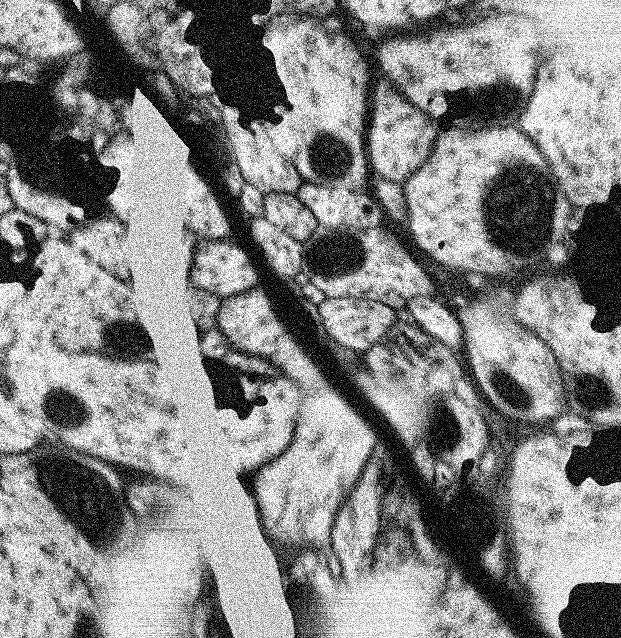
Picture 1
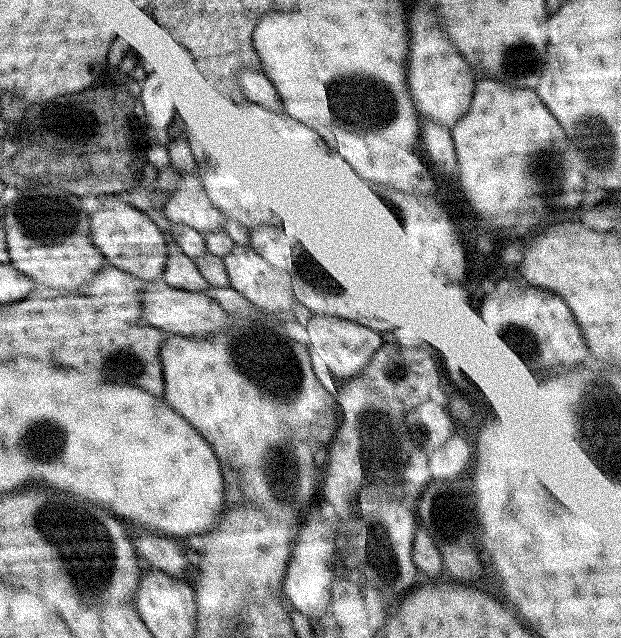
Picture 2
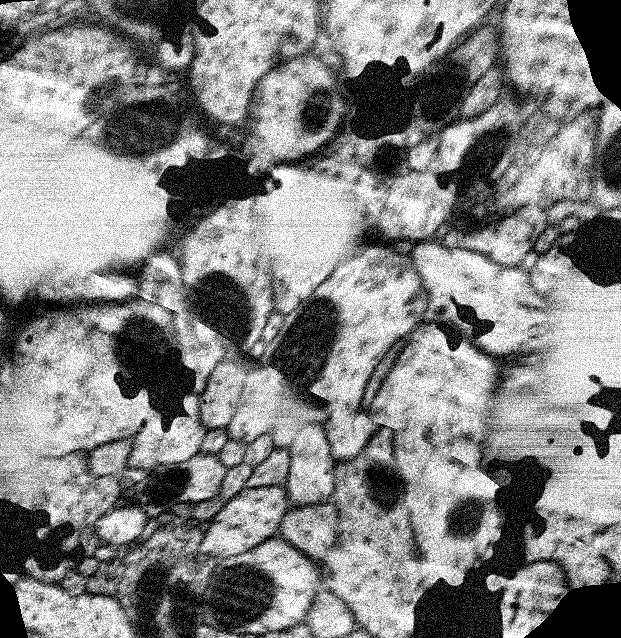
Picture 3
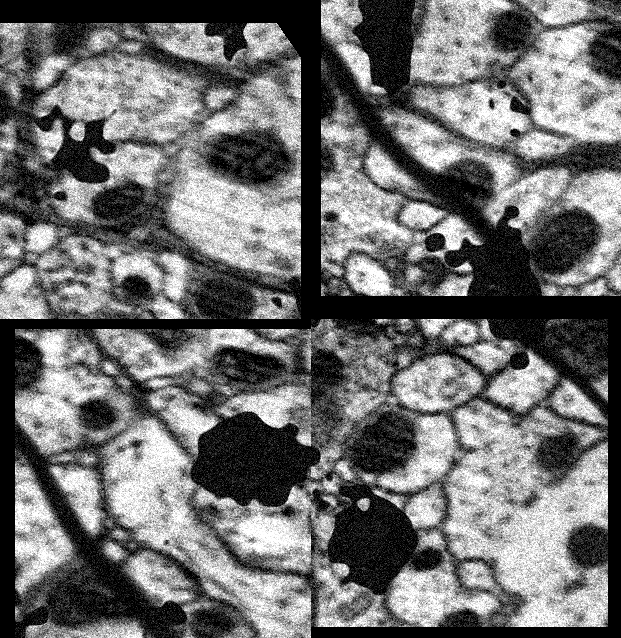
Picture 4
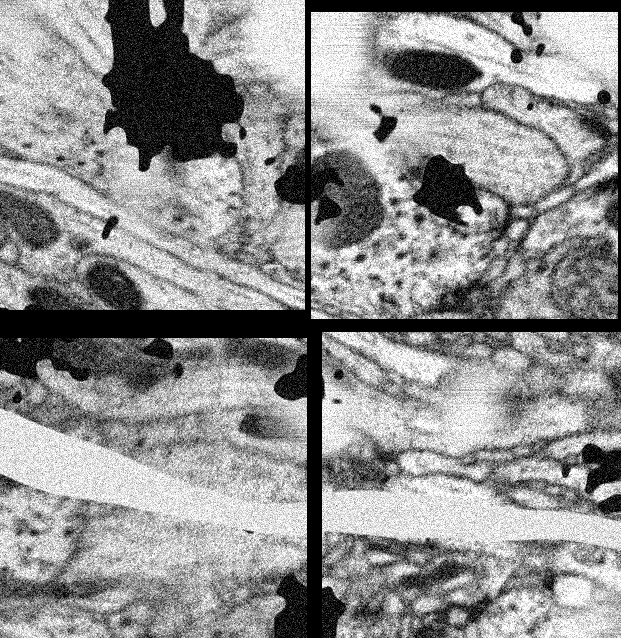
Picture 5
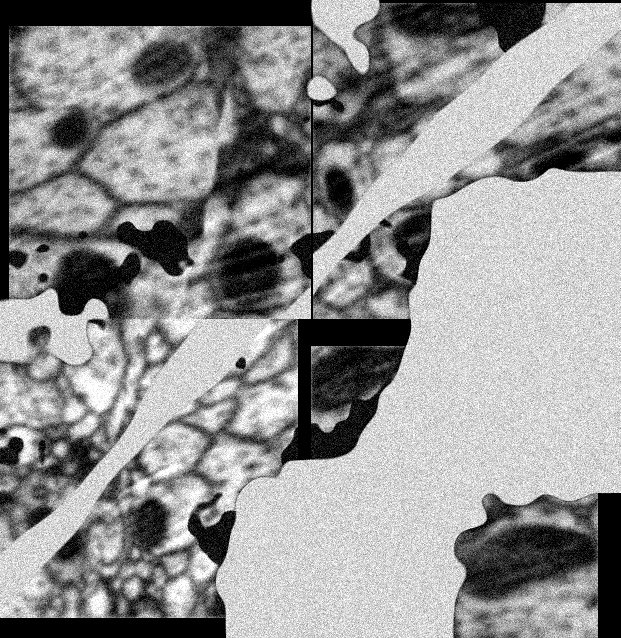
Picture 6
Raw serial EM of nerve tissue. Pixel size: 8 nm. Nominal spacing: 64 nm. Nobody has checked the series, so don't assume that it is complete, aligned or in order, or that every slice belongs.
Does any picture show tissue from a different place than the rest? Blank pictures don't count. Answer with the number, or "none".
5

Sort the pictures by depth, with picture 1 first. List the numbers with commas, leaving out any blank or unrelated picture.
1, 3, 4, 2, 6

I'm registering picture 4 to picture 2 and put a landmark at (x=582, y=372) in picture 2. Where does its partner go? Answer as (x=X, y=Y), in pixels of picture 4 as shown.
(x=177, y=158)

